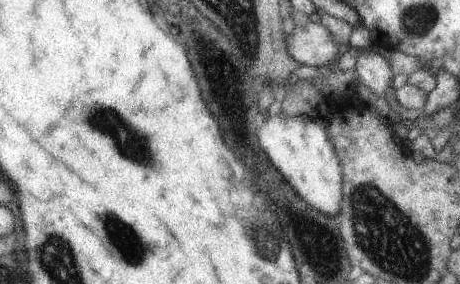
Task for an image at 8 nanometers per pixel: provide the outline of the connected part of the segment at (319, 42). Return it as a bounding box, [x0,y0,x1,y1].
[284,21,340,67]

